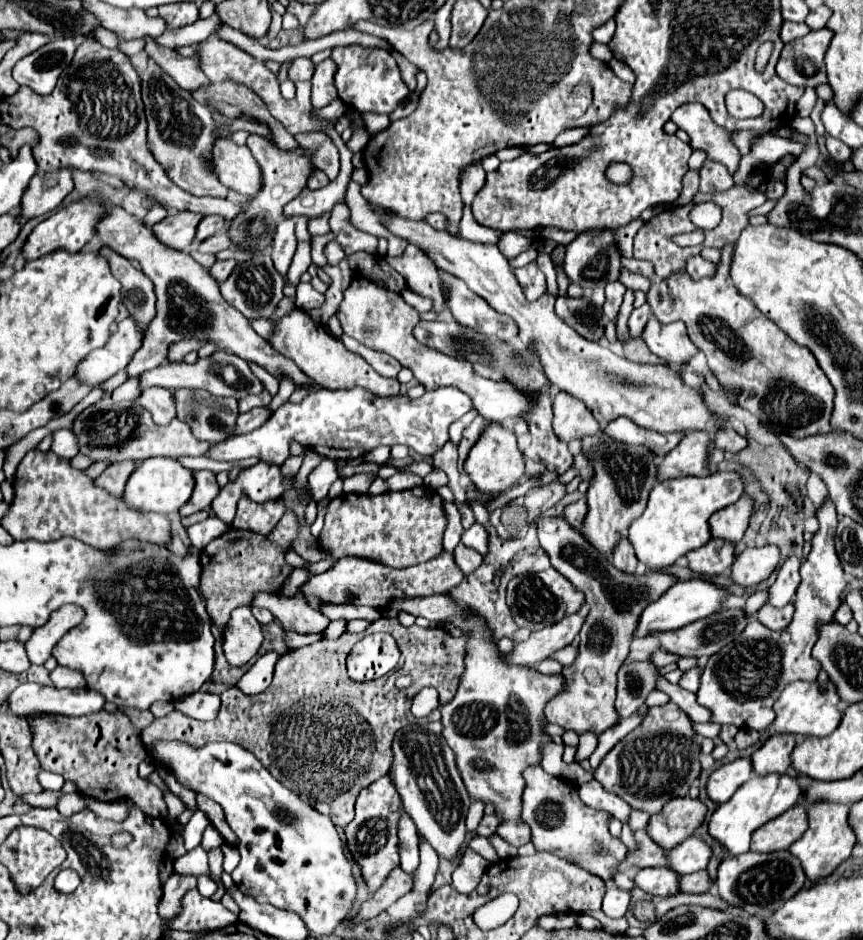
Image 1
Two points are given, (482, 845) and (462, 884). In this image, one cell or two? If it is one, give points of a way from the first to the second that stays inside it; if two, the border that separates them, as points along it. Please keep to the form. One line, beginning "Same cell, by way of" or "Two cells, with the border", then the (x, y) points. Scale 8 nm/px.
Two cells, with the border (468, 843), (469, 846), (475, 851), (475, 853), (479, 853), (479, 855), (482, 855), (488, 862), (490, 862), (490, 864), (492, 864)

